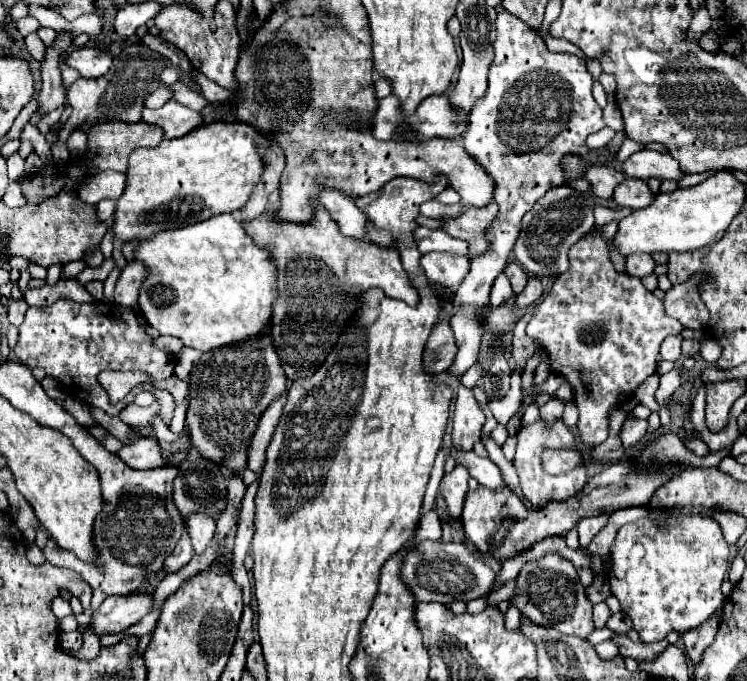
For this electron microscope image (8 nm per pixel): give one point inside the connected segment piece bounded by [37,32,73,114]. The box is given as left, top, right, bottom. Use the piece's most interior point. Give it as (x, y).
(52, 95)

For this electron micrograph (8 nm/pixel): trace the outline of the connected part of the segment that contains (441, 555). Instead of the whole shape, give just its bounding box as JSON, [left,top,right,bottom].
[401,542,501,604]

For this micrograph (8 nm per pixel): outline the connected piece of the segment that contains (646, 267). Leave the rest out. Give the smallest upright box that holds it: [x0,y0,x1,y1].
[625,254,655,278]

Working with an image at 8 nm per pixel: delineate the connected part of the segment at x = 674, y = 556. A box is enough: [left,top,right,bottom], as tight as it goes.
[607,516,729,644]

